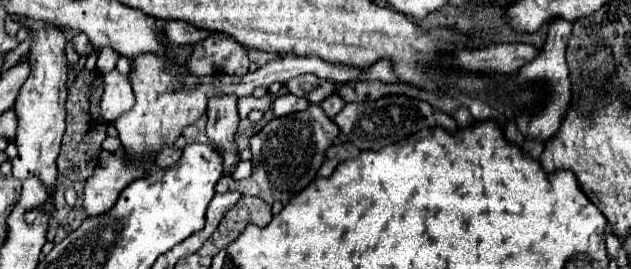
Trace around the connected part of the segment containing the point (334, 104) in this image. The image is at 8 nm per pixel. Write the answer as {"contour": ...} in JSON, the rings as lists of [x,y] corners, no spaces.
{"contour":[[[329,97],[329,99],[325,99],[325,101],[321,103],[321,107],[323,107],[323,111],[329,115],[329,119],[333,119],[333,117],[343,109],[343,105],[345,105],[345,101],[343,101],[341,97]]]}

